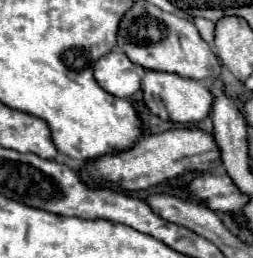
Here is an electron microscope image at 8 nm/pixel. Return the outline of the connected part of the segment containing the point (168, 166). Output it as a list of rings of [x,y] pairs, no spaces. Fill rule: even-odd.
[[[176,128],[162,134],[152,134],[140,138],[132,148],[106,154],[92,164],[86,164],[86,170],[96,182],[108,180],[116,182],[124,190],[146,190],[150,186],[162,184],[166,180],[182,176],[186,170],[210,170],[220,166],[220,152],[214,142],[214,136],[198,128]]]

